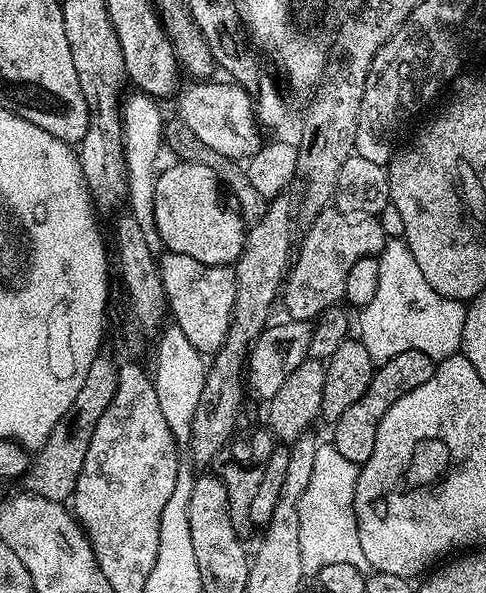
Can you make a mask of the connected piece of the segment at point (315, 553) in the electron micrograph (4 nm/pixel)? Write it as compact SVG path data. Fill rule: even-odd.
M332 443L318 444L311 481L303 499L299 499L299 559L306 574L316 575L331 563L351 563L359 572L370 572L367 555L359 543L359 527L355 515L355 487L359 466L339 455Z

